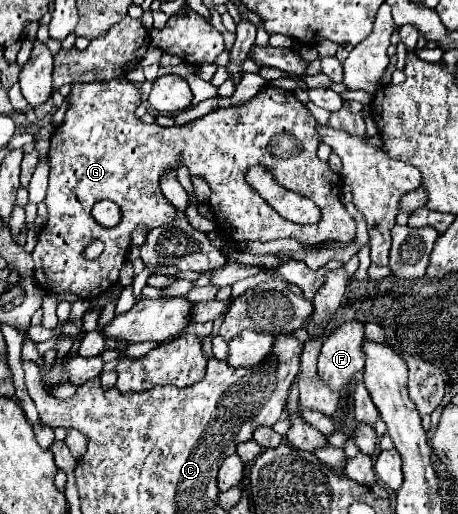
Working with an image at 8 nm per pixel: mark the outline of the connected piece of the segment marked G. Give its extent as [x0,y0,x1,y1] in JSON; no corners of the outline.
[32,77,356,299]

